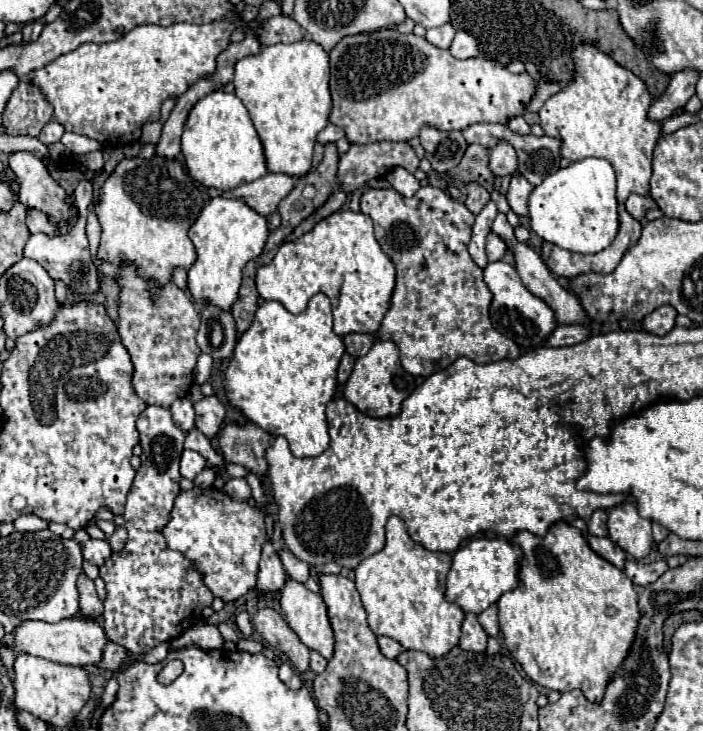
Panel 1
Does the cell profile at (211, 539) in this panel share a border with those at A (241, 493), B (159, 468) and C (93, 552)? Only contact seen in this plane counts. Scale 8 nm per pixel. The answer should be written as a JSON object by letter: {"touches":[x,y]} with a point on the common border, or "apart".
{"A":{"touches":[232,498]},"B":{"touches":[182,552]},"C":"apart"}

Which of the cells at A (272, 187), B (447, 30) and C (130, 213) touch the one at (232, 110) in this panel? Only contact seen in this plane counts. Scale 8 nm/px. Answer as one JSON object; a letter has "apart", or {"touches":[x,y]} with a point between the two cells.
{"A":{"touches":[238,185]},"B":"apart","C":{"touches":[188,171]}}

